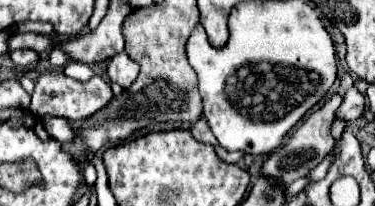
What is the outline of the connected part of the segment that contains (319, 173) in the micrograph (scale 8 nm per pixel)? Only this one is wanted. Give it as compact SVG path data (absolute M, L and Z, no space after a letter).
M328 154L324 158L324 160L317 167L315 167L315 169L313 169L313 171L311 171L308 178L311 181L318 181L318 180L323 179L328 172L328 169L329 169L329 166L330 166L332 160L333 160L333 156L331 154Z

